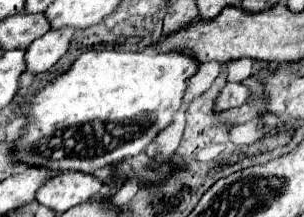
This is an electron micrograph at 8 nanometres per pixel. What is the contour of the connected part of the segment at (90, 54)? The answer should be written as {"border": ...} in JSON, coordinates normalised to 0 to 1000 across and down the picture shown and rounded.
{"border":[[[286,235],[273,244],[220,336],[207,336],[201,355],[188,355],[188,373],[174,373],[168,392],[155,392],[141,419],[128,419],[109,447],[102,502],[89,521],[89,548],[102,558],[82,585],[82,613],[56,641],[56,705],[63,705],[63,742],[89,751],[89,760],[148,760],[168,788],[280,788],[280,797],[313,797],[332,770],[359,770],[398,733],[438,724],[470,705],[470,687],[503,659],[503,641],[523,622],[523,604],[536,604],[543,585],[556,585],[576,558],[576,530],[602,502],[602,447],[615,419],[615,373],[648,336],[655,318],[655,281],[602,235],[556,235],[556,244],[484,244],[484,235]]]}

